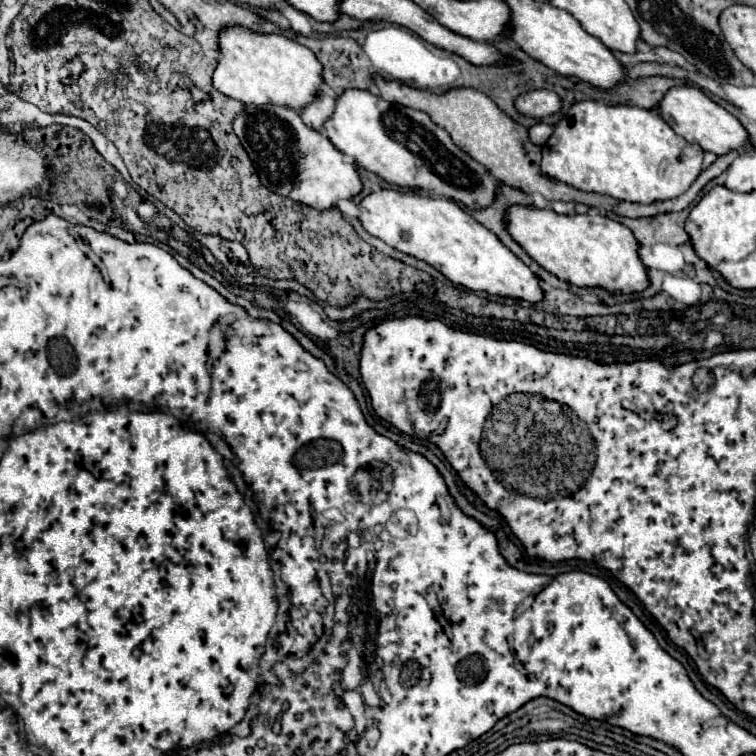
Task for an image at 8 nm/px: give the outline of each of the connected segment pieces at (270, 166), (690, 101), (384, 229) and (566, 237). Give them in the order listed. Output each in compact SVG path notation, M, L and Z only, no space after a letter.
M267 104L265 112L265 108L245 106L245 110L235 116L233 130L253 160L261 184L275 194L317 210L327 210L335 206L339 198L351 198L361 192L361 180L353 162L345 158L325 134L309 128L291 108Z
M673 86L667 90L663 100L659 102L661 118L687 142L699 144L703 150L709 150L717 156L727 154L729 150L739 150L743 142L747 142L747 130L741 122L727 112L723 106L713 102L701 88L695 86Z
M385 188L367 194L359 202L359 208L359 222L369 234L381 238L399 252L425 260L453 284L487 294L521 298L533 304L543 298L537 276L509 248L505 248L491 230L461 210L457 202L413 190L399 192Z
M513 204L505 210L505 226L511 238L547 272L575 286L607 288L611 292L641 292L647 288L647 272L637 254L637 240L621 222L601 214L561 216L537 206Z

